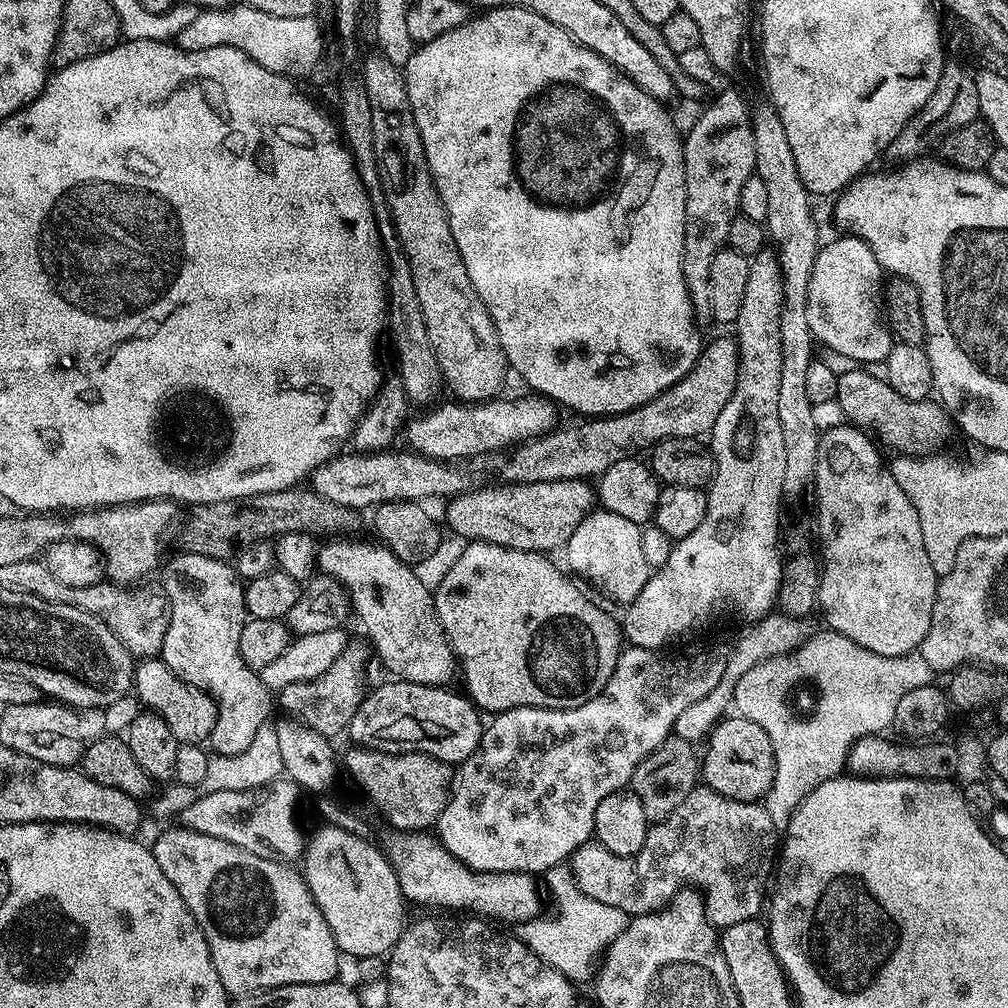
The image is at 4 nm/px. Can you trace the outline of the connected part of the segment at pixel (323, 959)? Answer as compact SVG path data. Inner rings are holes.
M183 826L170 827L154 842L151 850L162 874L166 874L166 878L170 878L170 886L174 886L174 890L178 890L178 894L182 894L182 902L186 902L190 914L194 914L208 943L214 970L218 970L218 978L222 978L222 986L228 991L229 997L250 996L253 992L264 992L267 988L281 988L291 984L324 984L327 980L337 979L336 956L338 957L338 949L332 937L332 931L330 926L326 926L326 918L322 918L322 910L318 910L303 875L297 869L296 872L292 869L295 867L289 866L279 859L269 858L267 855L250 854L250 850L242 850L242 846L222 842L222 838L210 838L210 834L195 832Z

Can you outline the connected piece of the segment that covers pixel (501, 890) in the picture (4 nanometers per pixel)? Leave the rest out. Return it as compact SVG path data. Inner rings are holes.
M396 830L391 834L386 855L405 901L429 904L432 910L461 908L464 911L461 913L475 914L492 922L505 920L513 926L527 924L541 915L540 888L536 885L535 875L526 872L475 872L454 858L442 841L427 831Z

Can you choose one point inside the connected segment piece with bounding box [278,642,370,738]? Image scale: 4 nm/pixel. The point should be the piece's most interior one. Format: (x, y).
(328, 703)

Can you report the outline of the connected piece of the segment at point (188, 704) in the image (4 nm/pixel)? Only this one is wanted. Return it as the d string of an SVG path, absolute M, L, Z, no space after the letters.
M144 658L135 665L134 696L144 703L141 705L147 706L164 719L166 726L170 726L170 734L174 734L177 744L203 745L205 742L211 741L216 722L215 702L208 693L182 682L182 678L178 678L178 674L174 674L174 670L170 670L170 666L166 666L163 659Z

